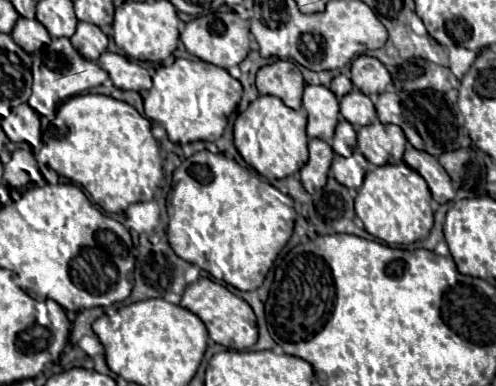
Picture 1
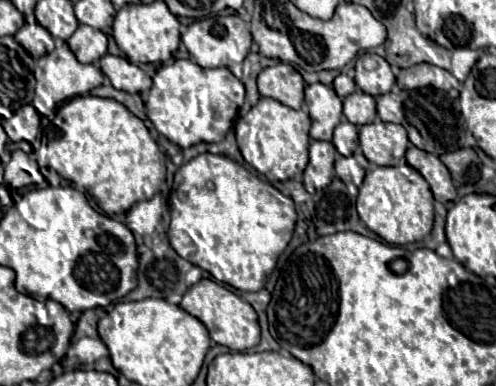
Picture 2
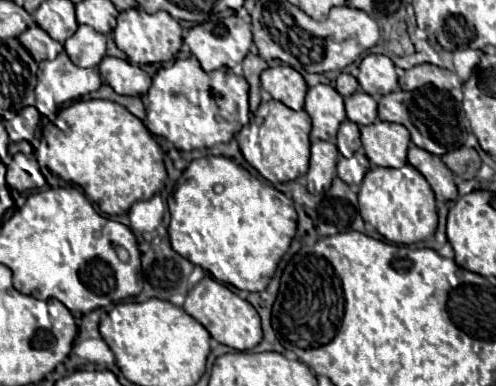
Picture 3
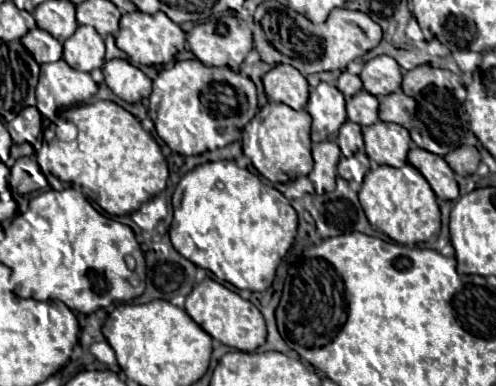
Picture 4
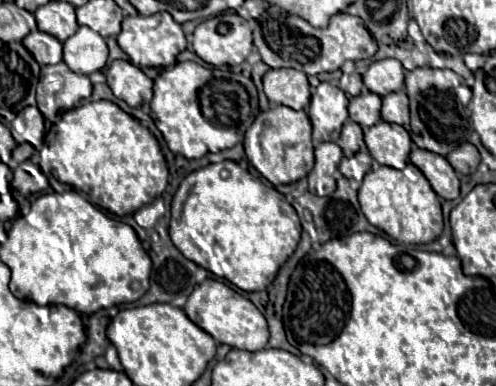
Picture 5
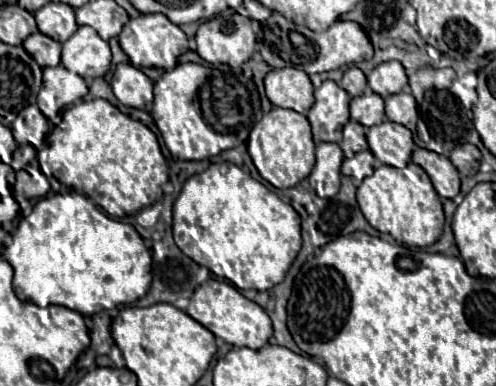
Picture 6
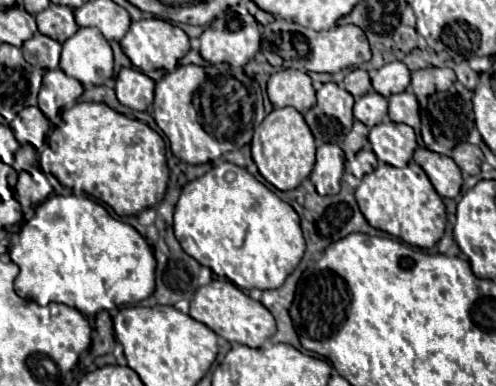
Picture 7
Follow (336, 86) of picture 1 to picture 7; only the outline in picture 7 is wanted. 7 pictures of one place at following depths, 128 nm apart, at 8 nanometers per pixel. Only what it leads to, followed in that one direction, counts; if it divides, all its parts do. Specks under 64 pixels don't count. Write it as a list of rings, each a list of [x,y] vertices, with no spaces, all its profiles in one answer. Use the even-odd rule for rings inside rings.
[[[354,68],[348,72],[348,76],[344,78],[344,84],[346,84],[346,90],[354,96],[354,98],[360,98],[364,94],[368,94],[372,90],[372,84],[370,84],[370,76],[366,70],[360,70],[360,68]]]

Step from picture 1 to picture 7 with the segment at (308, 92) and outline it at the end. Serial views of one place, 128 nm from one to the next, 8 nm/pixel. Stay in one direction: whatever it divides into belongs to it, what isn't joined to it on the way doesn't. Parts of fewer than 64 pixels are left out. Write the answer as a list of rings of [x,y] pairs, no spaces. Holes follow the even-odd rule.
[[[334,82],[324,84],[316,92],[316,98],[316,106],[312,106],[304,114],[306,124],[310,126],[316,140],[342,144],[344,136],[350,132],[354,122],[354,98]]]

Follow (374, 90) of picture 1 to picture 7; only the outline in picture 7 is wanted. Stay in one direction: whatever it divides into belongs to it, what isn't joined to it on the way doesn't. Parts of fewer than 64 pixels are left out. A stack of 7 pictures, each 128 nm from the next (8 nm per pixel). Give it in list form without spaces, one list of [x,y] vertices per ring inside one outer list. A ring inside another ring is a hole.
[[[390,62],[376,70],[372,76],[372,86],[378,94],[390,98],[392,94],[404,92],[410,86],[410,70],[402,62]]]

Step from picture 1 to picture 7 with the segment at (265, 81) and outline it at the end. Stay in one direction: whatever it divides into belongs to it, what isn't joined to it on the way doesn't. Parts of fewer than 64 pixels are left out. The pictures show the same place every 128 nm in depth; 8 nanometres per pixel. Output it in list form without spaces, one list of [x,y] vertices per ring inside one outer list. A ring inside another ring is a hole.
[[[300,70],[274,72],[268,80],[268,98],[276,108],[292,106],[302,114],[316,104],[312,80]]]

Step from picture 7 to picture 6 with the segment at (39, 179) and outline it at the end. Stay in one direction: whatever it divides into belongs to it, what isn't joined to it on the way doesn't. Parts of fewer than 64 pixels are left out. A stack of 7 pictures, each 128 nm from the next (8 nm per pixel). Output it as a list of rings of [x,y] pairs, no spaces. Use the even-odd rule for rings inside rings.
[[[27,165],[26,168],[16,172],[13,189],[28,198],[41,198],[51,190],[51,186],[47,177],[38,167]]]

